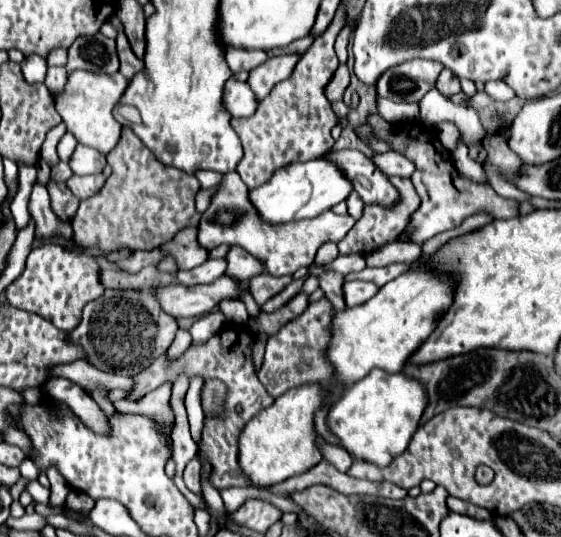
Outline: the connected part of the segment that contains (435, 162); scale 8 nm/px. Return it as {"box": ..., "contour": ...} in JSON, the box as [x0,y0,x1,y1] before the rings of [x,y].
{"box":[366,114,520,246],"contour":[[[370,114],[366,118],[366,124],[372,128],[374,138],[392,146],[394,152],[404,154],[416,166],[416,170],[412,174],[412,184],[414,184],[422,202],[420,202],[420,208],[410,216],[410,222],[404,230],[404,234],[408,236],[408,242],[422,246],[428,238],[436,236],[438,232],[458,228],[464,222],[464,218],[480,214],[480,212],[490,214],[492,218],[516,218],[516,216],[520,216],[520,204],[516,200],[508,200],[508,198],[498,196],[488,182],[478,184],[474,180],[464,178],[456,170],[452,156],[450,156],[450,150],[440,142],[440,138],[434,132],[424,130],[418,124],[412,124],[412,126],[406,124],[406,126],[398,128],[398,126],[386,122],[378,114]]]}

